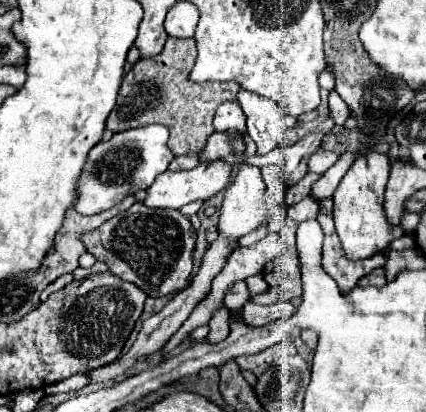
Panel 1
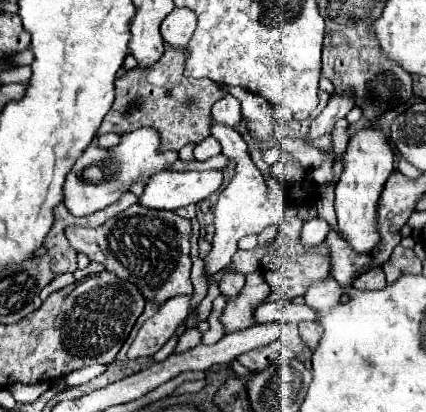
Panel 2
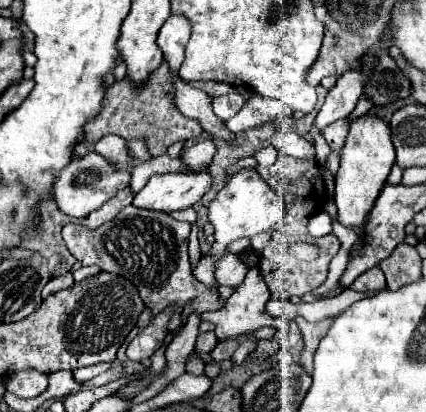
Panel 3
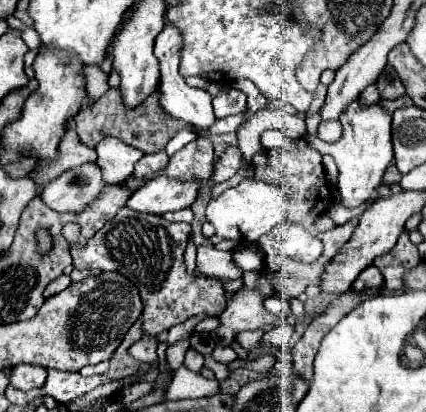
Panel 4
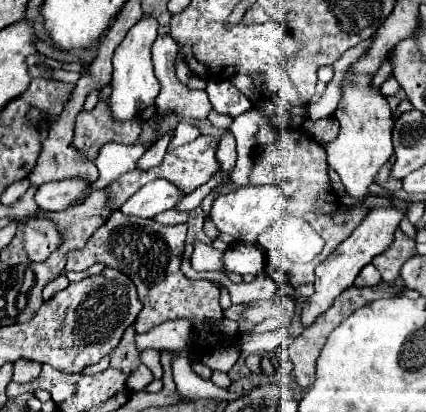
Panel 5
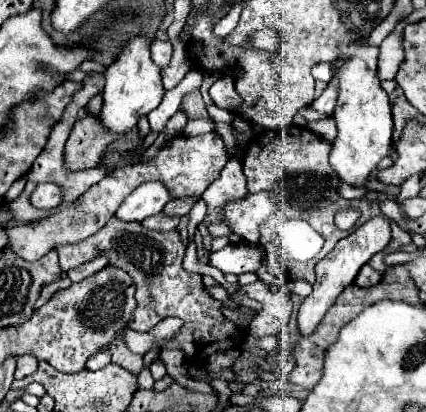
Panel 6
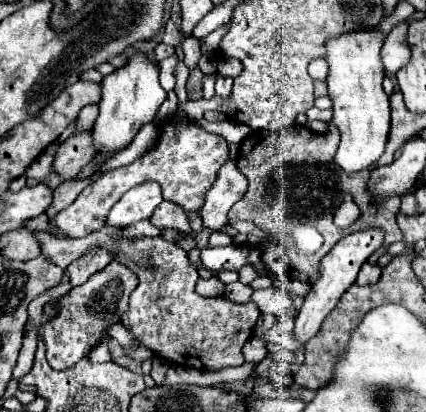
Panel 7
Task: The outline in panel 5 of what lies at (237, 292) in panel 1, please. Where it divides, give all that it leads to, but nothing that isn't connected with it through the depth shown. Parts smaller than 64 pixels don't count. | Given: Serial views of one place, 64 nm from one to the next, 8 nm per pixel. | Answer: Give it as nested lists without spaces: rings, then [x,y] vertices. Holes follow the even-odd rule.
[[[194,242],[194,252],[192,252],[192,268],[202,272],[202,270],[214,270],[214,272],[226,272],[222,266],[222,252],[206,246],[202,242]]]

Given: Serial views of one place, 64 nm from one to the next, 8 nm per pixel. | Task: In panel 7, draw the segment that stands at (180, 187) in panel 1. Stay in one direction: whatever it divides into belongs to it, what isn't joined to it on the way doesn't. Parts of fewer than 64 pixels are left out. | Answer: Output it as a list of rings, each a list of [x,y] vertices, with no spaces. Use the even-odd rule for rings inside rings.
[[[140,184],[126,192],[108,212],[106,224],[114,228],[128,228],[134,222],[148,220],[156,206],[162,202],[158,184]]]

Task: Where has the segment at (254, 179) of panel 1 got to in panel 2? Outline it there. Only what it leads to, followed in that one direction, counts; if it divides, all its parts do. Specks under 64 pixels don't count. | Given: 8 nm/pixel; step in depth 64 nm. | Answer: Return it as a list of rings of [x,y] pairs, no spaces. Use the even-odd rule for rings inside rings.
[[[210,118],[210,136],[214,136],[220,144],[222,144],[222,152],[236,160],[236,174],[234,178],[230,180],[230,184],[220,192],[218,196],[218,202],[216,206],[212,208],[212,214],[214,214],[214,226],[216,226],[216,236],[214,236],[214,242],[212,242],[212,250],[210,254],[204,258],[204,278],[208,282],[208,294],[206,298],[202,300],[202,304],[196,308],[196,318],[198,322],[202,320],[208,320],[210,316],[210,310],[212,310],[212,300],[220,294],[220,288],[214,284],[212,276],[216,272],[220,272],[224,266],[228,266],[228,262],[232,262],[232,256],[234,252],[238,250],[236,248],[236,242],[242,238],[242,236],[248,236],[248,234],[260,234],[266,226],[270,224],[276,224],[280,218],[282,218],[282,208],[274,206],[272,200],[270,200],[270,192],[268,192],[268,186],[266,186],[266,180],[262,176],[262,172],[254,166],[254,162],[250,160],[248,156],[248,146],[244,142],[244,138],[230,126],[224,126],[224,124],[216,124],[212,118]]]

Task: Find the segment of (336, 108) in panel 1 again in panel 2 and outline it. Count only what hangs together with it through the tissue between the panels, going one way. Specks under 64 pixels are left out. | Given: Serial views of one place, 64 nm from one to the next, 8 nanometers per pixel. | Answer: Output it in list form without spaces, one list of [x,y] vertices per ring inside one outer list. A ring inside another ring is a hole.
[[[338,120],[334,130],[332,130],[332,156],[334,156],[334,162],[338,162],[346,150],[346,144],[348,144],[348,120]]]

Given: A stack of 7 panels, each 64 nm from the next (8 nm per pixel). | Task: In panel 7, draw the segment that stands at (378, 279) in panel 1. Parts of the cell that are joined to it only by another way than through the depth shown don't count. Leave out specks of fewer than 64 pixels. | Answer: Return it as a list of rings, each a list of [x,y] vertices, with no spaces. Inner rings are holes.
[[[364,264],[362,268],[360,268],[360,274],[358,274],[358,280],[356,280],[356,284],[358,286],[366,286],[366,284],[376,284],[378,282],[378,278],[380,278],[380,268],[378,266],[372,266],[372,264]]]

